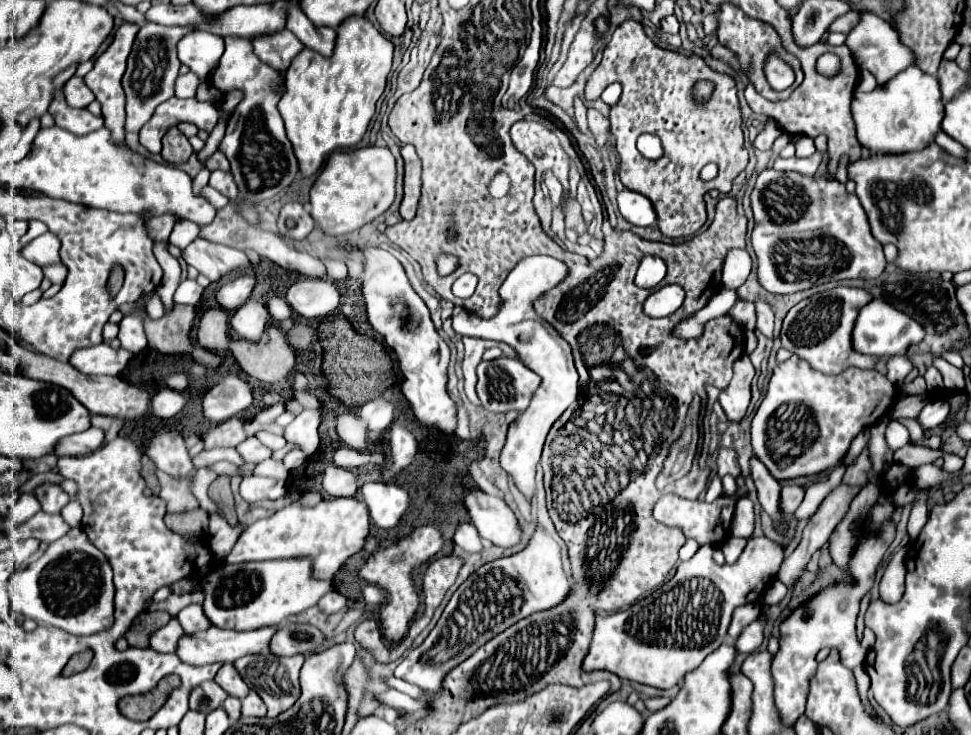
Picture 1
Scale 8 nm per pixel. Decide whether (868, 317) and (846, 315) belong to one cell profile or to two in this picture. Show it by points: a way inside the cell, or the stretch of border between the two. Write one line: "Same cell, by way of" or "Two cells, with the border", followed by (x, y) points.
Two cells, with the border (874, 299), (859, 312), (855, 328), (853, 328), (852, 339), (853, 348), (857, 352), (879, 357)

